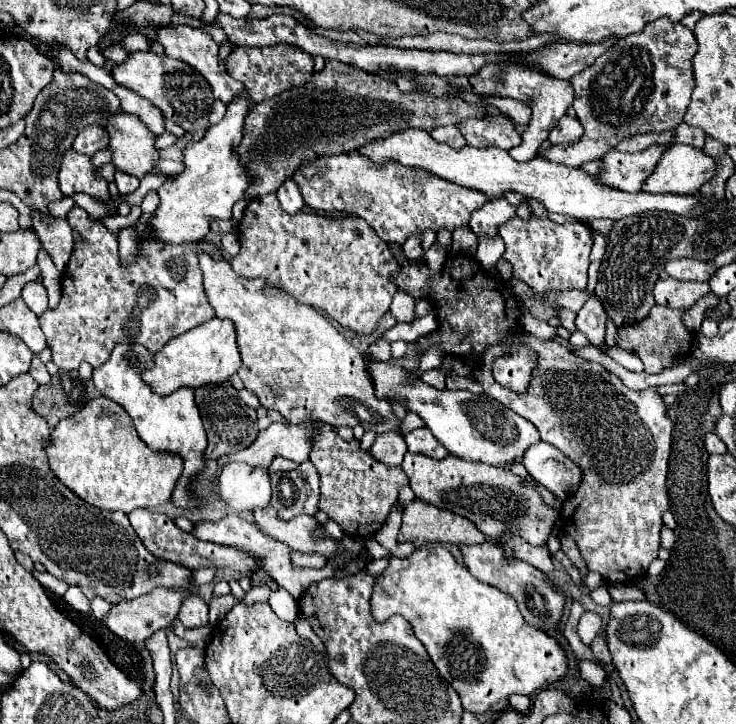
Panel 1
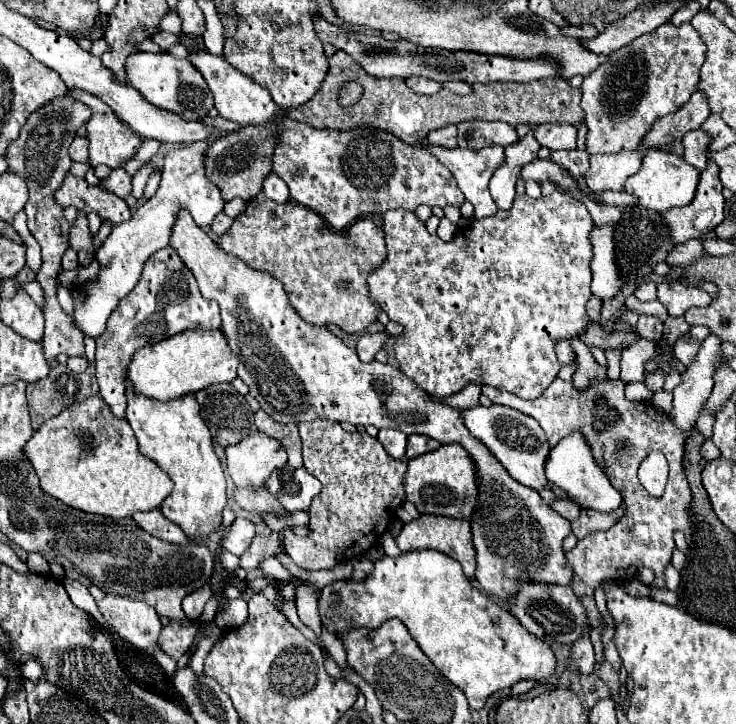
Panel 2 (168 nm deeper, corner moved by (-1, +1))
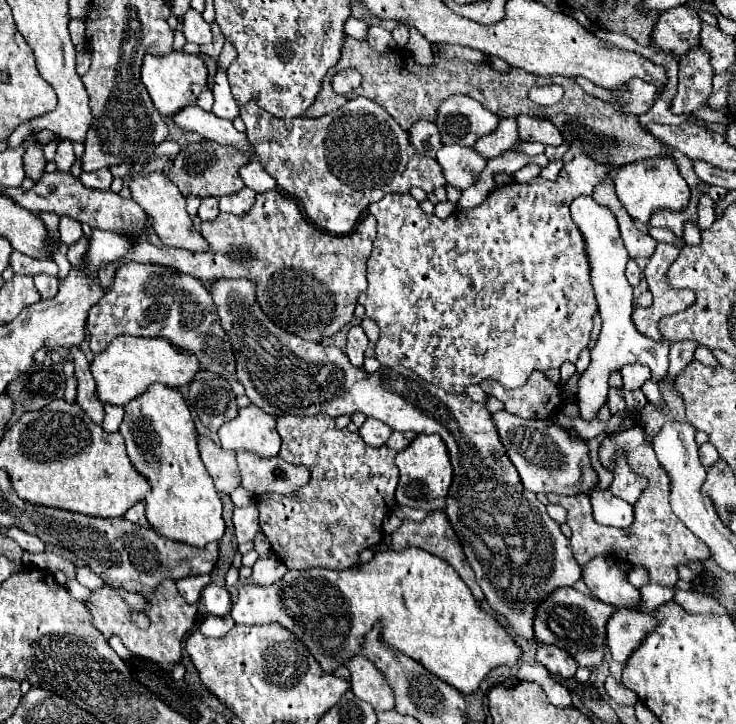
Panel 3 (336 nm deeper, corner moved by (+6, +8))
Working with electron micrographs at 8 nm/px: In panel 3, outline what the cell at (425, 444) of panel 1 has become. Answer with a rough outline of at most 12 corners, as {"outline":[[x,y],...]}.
{"outline":[[399,433],[389,437],[387,447],[403,451],[417,433]]}

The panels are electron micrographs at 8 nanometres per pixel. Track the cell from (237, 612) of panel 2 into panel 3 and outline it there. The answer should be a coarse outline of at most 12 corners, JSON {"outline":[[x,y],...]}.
{"outline":[[425,549],[243,585],[331,673],[383,639],[471,695],[523,651]]}

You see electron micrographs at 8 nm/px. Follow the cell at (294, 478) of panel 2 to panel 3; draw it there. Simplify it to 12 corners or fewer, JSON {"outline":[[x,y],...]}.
{"outline":[[237,453],[253,495],[295,495],[309,467]]}

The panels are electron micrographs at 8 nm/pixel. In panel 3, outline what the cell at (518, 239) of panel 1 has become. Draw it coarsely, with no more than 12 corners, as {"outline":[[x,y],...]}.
{"outline":[[611,173],[445,221],[369,207],[375,357],[463,393],[575,363],[597,301],[569,207]]}

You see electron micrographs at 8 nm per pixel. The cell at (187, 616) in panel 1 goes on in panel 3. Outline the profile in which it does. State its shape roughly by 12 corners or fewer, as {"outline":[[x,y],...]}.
{"outline":[[195,575],[177,581],[187,603],[197,603],[209,575]]}

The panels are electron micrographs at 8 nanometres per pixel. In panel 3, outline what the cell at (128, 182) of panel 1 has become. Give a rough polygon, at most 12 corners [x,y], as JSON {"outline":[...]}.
{"outline":[[109,169],[81,173],[81,183],[91,189],[111,189]]}

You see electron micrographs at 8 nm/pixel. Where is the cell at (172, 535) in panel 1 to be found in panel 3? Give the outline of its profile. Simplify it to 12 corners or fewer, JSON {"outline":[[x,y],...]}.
{"outline":[[135,505],[125,513],[125,519],[151,527],[145,517],[145,505]]}

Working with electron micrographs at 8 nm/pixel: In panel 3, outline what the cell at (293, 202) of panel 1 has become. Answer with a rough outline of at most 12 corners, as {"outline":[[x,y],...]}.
{"outline":[[257,159],[241,169],[245,187],[255,193],[277,187]]}

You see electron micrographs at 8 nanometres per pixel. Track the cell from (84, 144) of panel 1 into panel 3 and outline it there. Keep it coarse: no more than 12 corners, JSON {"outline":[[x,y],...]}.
{"outline":[[61,139],[55,163],[67,173],[75,163],[73,141]]}

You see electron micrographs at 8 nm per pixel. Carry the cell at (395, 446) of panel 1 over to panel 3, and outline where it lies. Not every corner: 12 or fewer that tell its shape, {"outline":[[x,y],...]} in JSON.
{"outline":[[367,419],[359,429],[371,447],[383,447],[393,429],[377,419]]}

